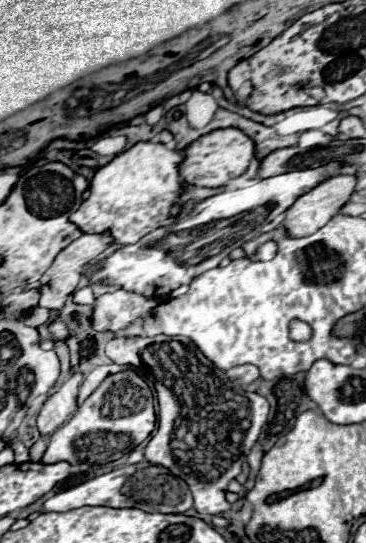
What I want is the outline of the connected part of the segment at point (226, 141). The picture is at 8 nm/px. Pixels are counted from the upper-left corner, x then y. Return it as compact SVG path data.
M216 129L208 135L202 135L196 139L186 151L184 151L184 163L180 165L180 175L186 185L198 185L198 187L224 187L230 179L240 177L246 173L250 163L254 161L254 145L252 139L246 133L240 133L240 129Z

